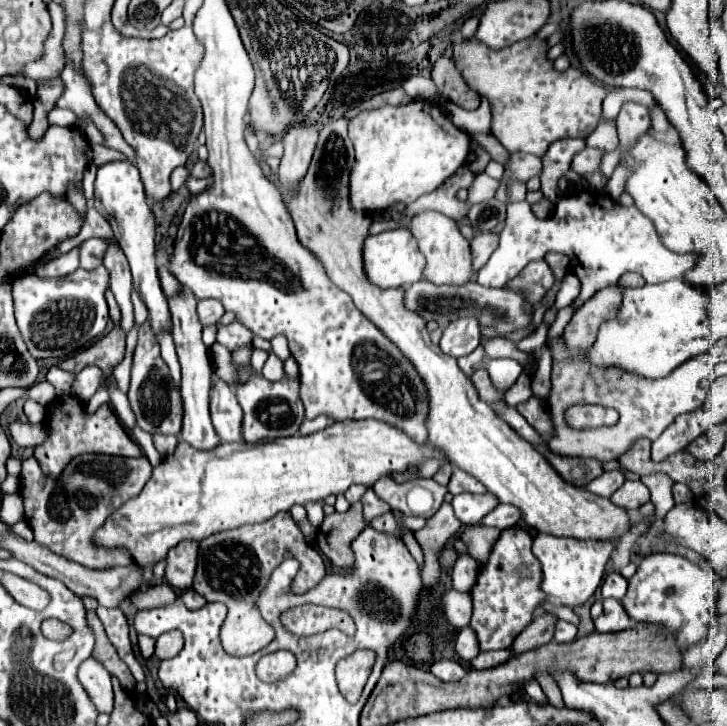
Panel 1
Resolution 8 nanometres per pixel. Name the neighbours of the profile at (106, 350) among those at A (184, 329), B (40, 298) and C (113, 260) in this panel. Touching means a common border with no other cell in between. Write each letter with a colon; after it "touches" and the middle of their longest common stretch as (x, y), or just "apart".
A: apart
B: touches (85, 346)
C: touches (120, 329)

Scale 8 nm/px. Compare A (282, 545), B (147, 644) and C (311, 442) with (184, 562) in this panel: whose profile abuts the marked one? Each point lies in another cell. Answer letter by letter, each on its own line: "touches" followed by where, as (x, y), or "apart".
A: touches (196, 564)
B: apart
C: touches (177, 544)

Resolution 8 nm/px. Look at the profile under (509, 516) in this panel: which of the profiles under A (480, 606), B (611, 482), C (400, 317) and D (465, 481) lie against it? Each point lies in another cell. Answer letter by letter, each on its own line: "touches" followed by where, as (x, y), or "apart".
A: touches (509, 526)
B: apart
C: touches (515, 506)
D: apart

